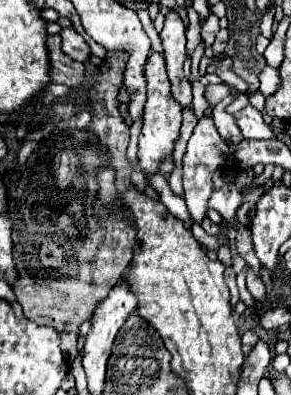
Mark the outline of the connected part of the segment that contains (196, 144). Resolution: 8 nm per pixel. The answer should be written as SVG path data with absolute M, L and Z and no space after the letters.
M203 114L187 142L187 152L183 156L183 188L185 188L185 202L189 208L189 214L195 222L201 222L203 216L207 214L207 200L213 192L213 174L219 170L219 166L223 166L223 162L227 160L229 154L229 144L219 136L213 116Z

